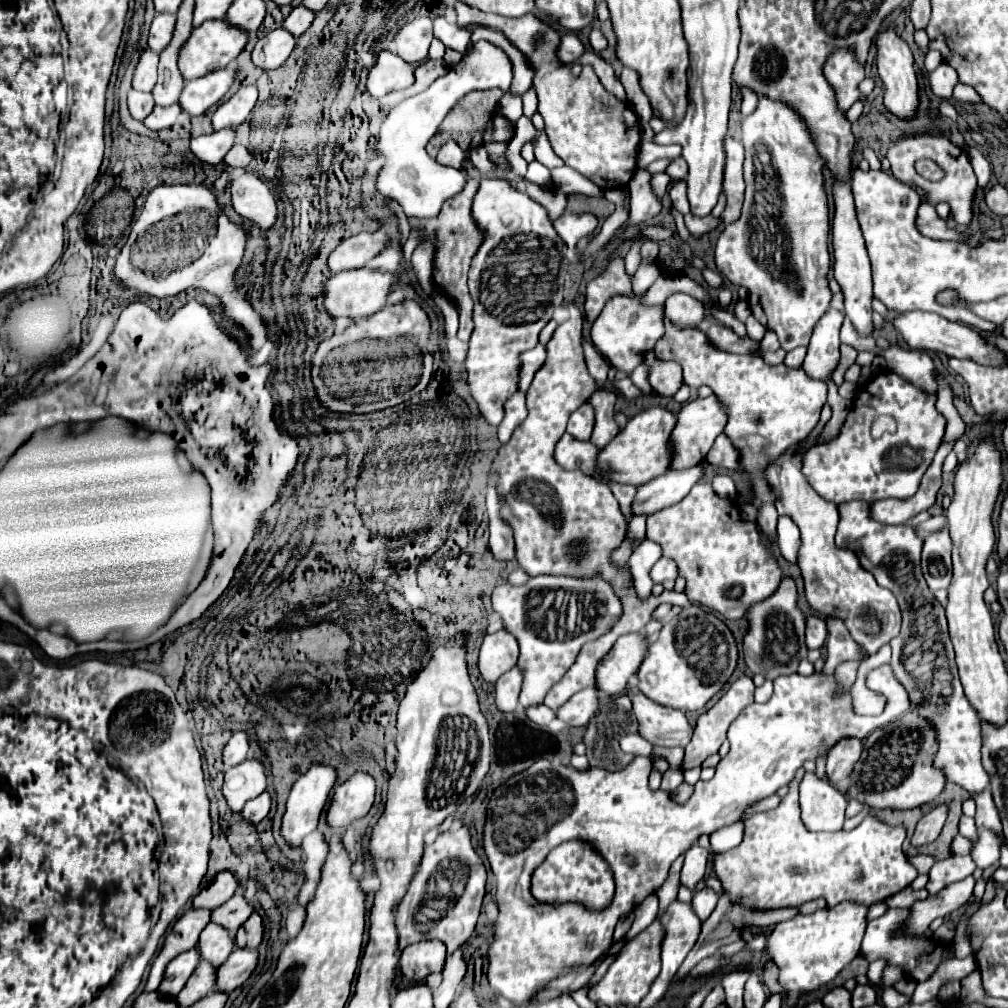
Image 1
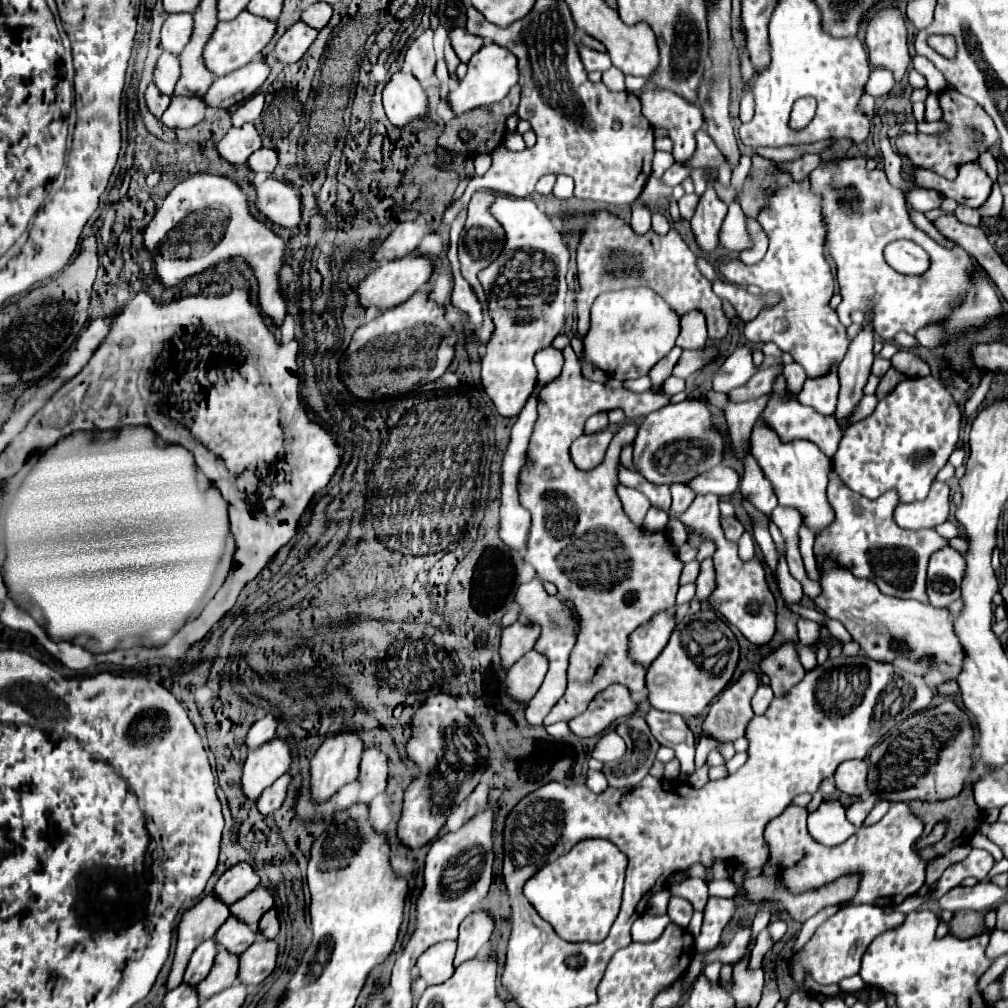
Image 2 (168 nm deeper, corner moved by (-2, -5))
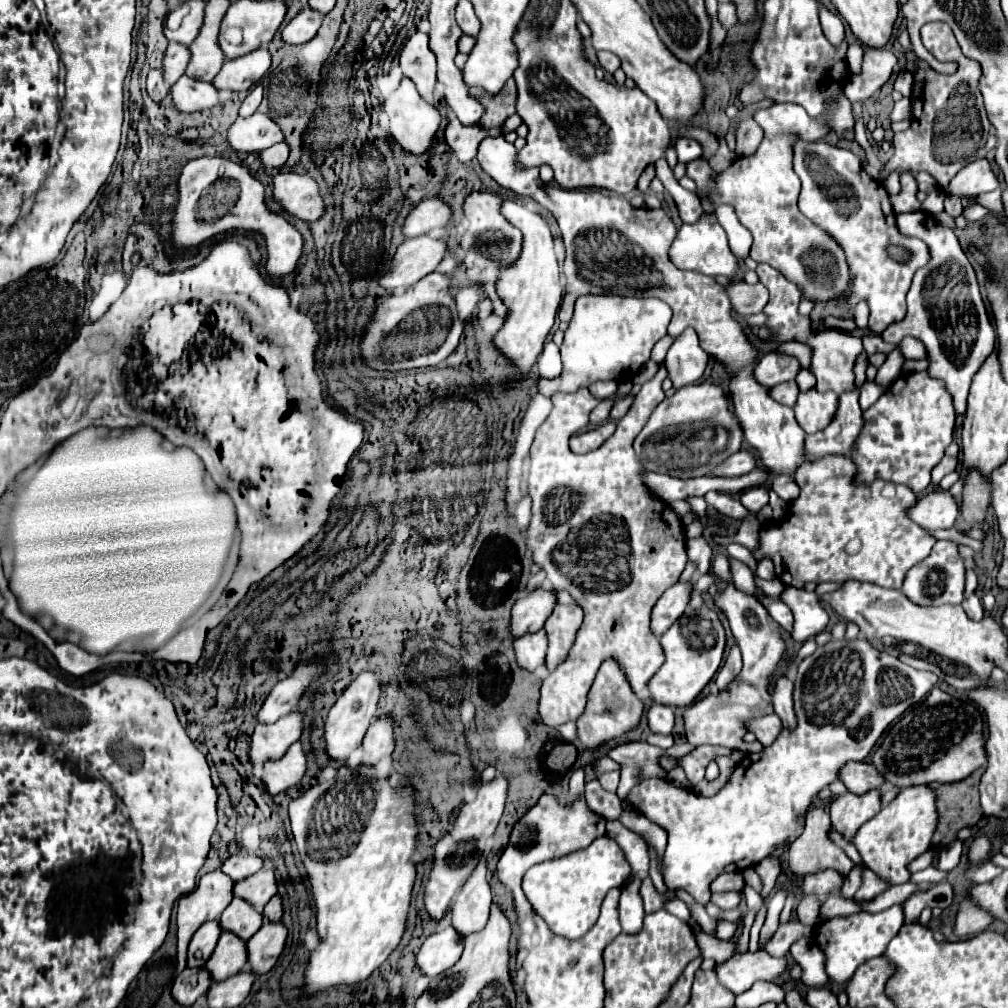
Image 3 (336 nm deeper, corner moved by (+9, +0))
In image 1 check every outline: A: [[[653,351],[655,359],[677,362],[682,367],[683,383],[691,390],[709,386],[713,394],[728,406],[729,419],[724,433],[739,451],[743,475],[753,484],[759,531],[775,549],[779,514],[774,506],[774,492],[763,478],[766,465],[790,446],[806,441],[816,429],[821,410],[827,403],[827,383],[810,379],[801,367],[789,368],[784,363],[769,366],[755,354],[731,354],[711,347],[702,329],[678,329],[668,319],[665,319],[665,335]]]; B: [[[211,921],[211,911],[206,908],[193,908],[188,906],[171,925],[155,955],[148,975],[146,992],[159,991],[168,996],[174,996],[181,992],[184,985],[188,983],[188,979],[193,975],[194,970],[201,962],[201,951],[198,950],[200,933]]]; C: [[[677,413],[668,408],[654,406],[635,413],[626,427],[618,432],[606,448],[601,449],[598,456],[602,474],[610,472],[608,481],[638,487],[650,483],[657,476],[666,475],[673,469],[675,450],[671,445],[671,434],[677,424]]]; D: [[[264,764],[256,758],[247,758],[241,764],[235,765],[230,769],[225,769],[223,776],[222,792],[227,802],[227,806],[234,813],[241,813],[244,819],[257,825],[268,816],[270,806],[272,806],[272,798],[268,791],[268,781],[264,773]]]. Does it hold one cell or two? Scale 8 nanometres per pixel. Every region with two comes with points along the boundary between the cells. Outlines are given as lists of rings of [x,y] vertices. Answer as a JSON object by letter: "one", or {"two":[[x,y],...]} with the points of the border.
{"A":"one","B":{"two":[[196,947],[182,951],[165,967],[163,978],[157,988],[158,990]]},"C":"one","D":{"two":[[265,791],[251,798],[243,806],[241,812]]}}

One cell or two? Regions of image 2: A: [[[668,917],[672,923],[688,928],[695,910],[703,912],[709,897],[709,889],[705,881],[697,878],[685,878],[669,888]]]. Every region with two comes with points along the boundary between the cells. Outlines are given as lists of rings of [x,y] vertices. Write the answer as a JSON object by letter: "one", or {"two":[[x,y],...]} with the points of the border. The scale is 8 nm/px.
{"A":{"two":[[670,896],[674,895],[685,898],[695,909]]}}

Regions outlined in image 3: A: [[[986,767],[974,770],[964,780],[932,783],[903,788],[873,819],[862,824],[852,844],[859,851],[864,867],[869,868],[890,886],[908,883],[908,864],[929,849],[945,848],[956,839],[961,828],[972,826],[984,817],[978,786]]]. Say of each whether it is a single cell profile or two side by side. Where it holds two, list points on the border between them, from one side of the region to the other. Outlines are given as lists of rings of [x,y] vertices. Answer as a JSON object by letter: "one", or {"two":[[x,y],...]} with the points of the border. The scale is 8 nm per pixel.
{"A":{"two":[[932,785],[937,809],[937,824],[931,838],[931,845],[933,847]]}}

